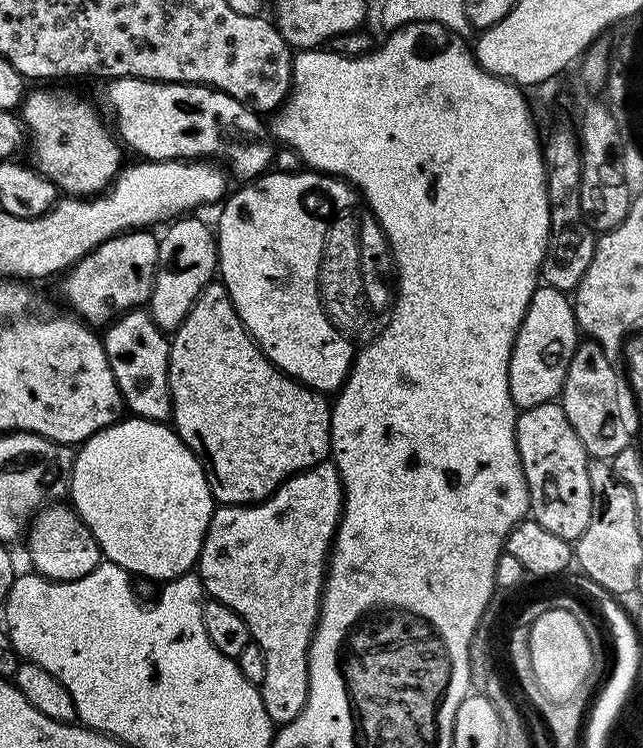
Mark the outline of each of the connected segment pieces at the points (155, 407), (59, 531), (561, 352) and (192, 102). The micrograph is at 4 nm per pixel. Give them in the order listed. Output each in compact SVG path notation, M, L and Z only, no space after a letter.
M128 310L117 315L103 329L102 339L110 370L114 370L114 382L118 382L127 411L141 420L167 421L172 414L172 395L168 385L170 340L164 329L152 321L151 311Z
M57 502L45 507L31 521L26 532L28 538L28 556L32 559L31 566L48 580L65 581L80 579L90 574L102 560L100 547L90 534L88 527L80 521L80 516L71 507Z
M537 287L510 354L510 398L523 410L553 403L563 393L568 367L578 347L578 325L573 301L563 292Z
M133 76L119 77L109 84L112 85L108 88L108 108L116 119L115 135L125 149L133 148L140 155L137 157L145 161L215 158L227 165L233 177L241 176L244 182L269 171L274 160L273 137L269 129L268 132L264 129L260 121L263 119L245 104L238 102L238 98L230 98L230 94L219 92L206 84L165 84L154 80L135 80Z

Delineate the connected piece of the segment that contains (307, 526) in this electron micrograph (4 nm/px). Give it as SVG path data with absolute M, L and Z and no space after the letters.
M327 459L291 476L273 496L259 504L217 507L202 542L198 561L200 582L211 599L230 606L230 610L238 610L246 626L250 626L252 643L260 647L266 658L266 678L258 686L262 706L266 706L266 714L276 726L289 724L306 706L310 686L308 651L320 620L326 565L343 510L344 487L335 464Z

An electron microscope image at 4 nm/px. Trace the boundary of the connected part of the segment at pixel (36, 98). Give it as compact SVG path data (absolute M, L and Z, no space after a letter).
M40 86L37 92L29 91L24 97L22 105L22 119L27 132L30 137L30 148L32 144L32 157L30 157L31 163L42 173L46 178L50 178L50 182L54 182L57 189L61 193L68 196L78 196L81 198L91 198L104 191L105 188L111 185L112 181L120 175L122 171L122 163L120 164L120 152L122 153L122 144L119 139L114 135L113 129L104 125L104 120L100 117L100 112L91 104L88 100L83 100L80 96L75 96L72 92L55 92L52 86Z

